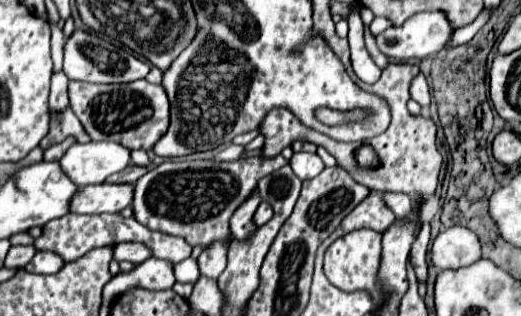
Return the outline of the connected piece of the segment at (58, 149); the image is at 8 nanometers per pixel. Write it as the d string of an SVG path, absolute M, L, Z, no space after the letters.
M66 138L62 144L54 144L52 148L48 148L48 150L44 150L44 160L60 160L62 156L64 156L64 152L74 144L76 140L74 138Z

